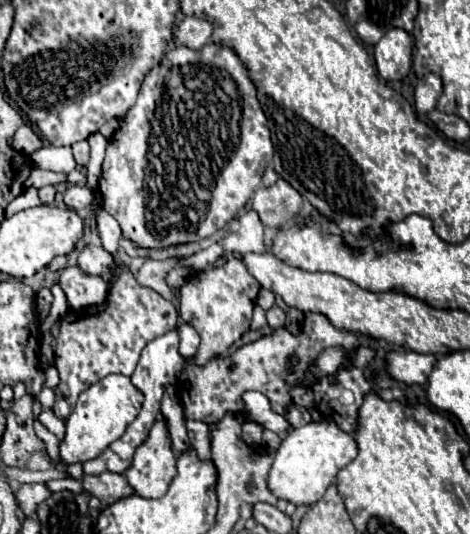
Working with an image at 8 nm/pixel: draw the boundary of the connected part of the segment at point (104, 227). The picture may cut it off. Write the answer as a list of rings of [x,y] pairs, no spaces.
[[[104,207],[96,209],[96,229],[102,241],[102,247],[106,247],[106,251],[110,251],[116,257],[118,241],[120,241],[120,225],[108,211],[104,211]]]

